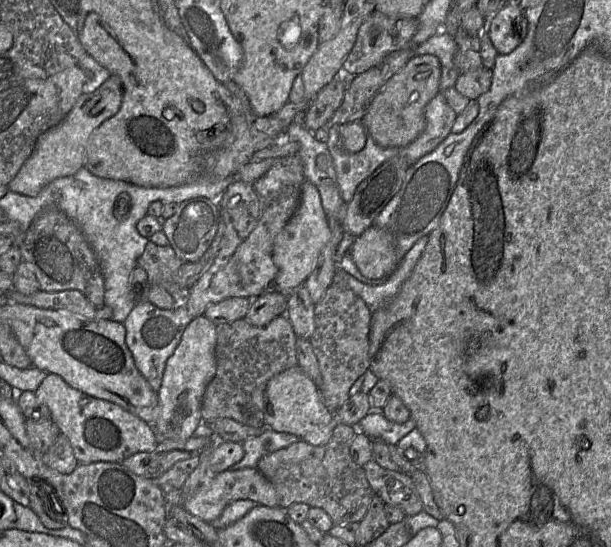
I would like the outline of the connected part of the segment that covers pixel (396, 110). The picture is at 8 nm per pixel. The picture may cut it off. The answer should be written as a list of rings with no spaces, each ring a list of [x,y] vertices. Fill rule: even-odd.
[[[430,54],[416,55],[394,74],[375,95],[362,123],[375,143],[384,148],[404,148],[425,129],[425,108],[439,93],[441,67],[439,59]]]

